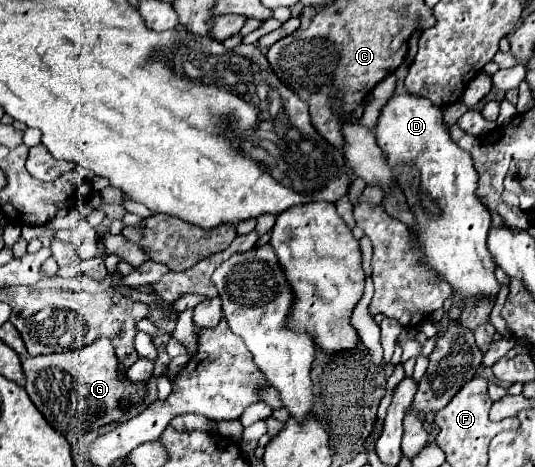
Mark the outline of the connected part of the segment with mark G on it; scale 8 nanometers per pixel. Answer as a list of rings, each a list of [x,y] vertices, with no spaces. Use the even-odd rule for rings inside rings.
[[[98,338],[94,344],[72,352],[26,356],[22,362],[30,400],[44,414],[48,424],[64,436],[72,432],[92,432],[110,422],[120,422],[132,408],[144,402],[148,384],[120,378],[118,366],[114,346],[106,338]],[[122,400],[128,400],[130,406],[122,408]]]

